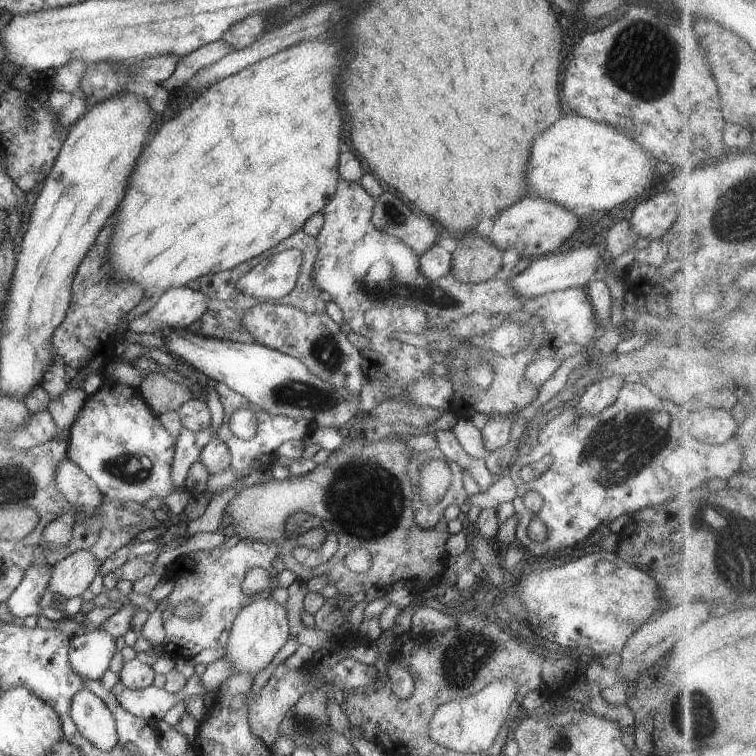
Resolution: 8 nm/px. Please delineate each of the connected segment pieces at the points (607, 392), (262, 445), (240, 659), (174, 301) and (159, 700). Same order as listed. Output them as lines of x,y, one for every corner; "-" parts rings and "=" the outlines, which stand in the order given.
613,375
607,378
598,378
592,386
580,396
580,401
574,407
574,416
594,416
606,410
618,399
618,394
624,386
624,377
=
260,410
256,414
256,422
258,422
258,428
256,428
256,434
250,438
250,440
242,440
238,438
232,430
230,430
230,424
228,420
222,422
221,428
218,428
218,436
222,442
226,442
228,451
231,455
231,468
234,471
234,476
237,480
246,479
252,472
266,471
276,462
277,454
276,450
285,444
287,441
295,439
307,439
310,434
315,430
316,426
314,422
308,422
300,418
290,418
288,416
272,416
264,410
=
272,596
269,598
256,598
247,606
242,606
231,628
231,636
226,646
223,658
232,660
236,673
256,675
266,668
276,654
280,652
290,639
288,620
285,607
278,604
=
188,286
174,287
159,296
158,301
142,316
128,324
127,331
136,334
162,335
170,330
189,329
208,308
208,298
=
151,685
141,690
124,687
115,697
118,704
133,716
157,721
163,719
166,713
179,703
176,695

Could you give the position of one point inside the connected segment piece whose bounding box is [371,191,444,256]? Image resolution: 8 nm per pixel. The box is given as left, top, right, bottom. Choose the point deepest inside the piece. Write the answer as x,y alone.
390,215

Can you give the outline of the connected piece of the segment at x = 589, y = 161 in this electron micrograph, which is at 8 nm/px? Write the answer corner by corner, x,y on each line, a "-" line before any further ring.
567,112
534,142
526,184
528,195
554,202
578,218
593,212
610,212
624,202
644,199
660,168
661,163
626,134

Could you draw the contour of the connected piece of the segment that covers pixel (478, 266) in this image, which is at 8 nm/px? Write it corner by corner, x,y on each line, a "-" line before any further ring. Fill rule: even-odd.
472,231
458,239
451,272
458,282
475,284
498,276
503,268
504,250

